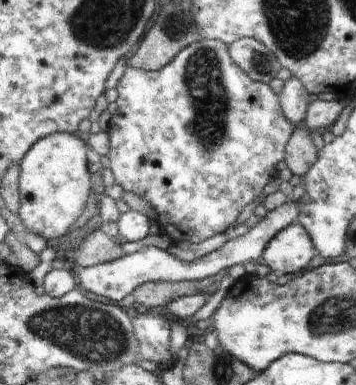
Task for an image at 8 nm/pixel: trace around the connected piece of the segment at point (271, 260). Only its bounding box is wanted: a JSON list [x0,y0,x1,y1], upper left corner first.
[261,224,315,275]

